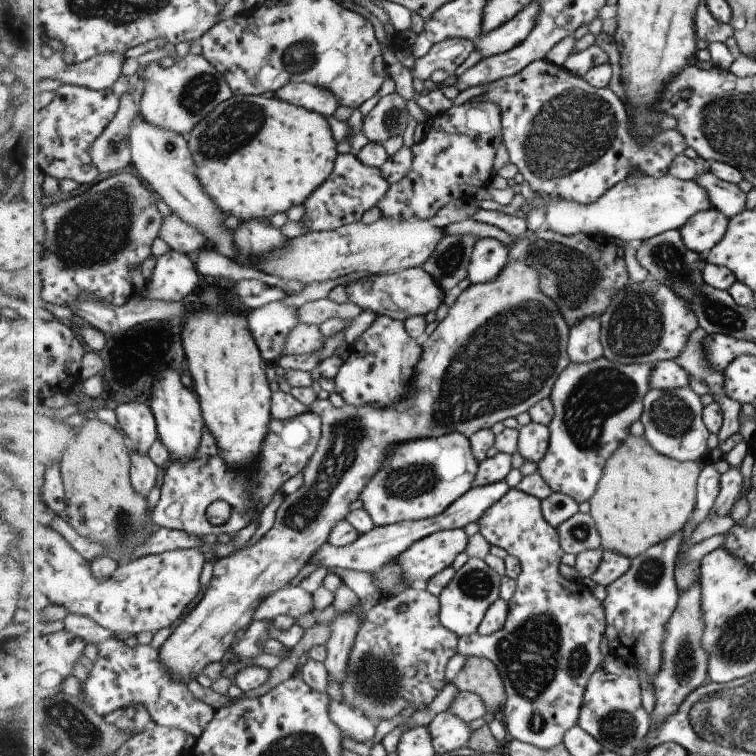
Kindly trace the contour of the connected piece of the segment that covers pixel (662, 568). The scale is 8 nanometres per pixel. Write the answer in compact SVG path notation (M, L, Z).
M684 530L675 533L666 541L660 542L645 553L640 554L632 560L629 572L626 572L619 580L607 587L607 596L603 600L606 606L606 619L608 622L606 636L610 648L610 654L615 654L619 658L627 660L633 666L641 664L647 674L647 680L654 690L654 676L658 673L664 661L663 641L667 636L668 622L675 609L678 608L680 592L676 581L676 569L678 568L677 558L679 558L682 545L684 544Z

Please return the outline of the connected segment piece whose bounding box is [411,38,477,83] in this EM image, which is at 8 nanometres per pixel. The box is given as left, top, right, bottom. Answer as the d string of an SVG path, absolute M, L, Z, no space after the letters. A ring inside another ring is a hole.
M450 38L435 44L424 57L415 60L412 76L428 82L436 70L446 70L452 75L477 49L477 43L469 39Z

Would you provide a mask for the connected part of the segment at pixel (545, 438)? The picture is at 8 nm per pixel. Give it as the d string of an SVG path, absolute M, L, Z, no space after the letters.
M532 422L520 430L518 451L526 461L539 464L550 448L550 427Z

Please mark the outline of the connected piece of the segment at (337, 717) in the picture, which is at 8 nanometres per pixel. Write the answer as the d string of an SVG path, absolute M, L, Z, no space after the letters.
M347 701L331 702L331 718L342 728L344 736L369 744L375 736L376 722L368 719L361 709L355 708L355 705Z

